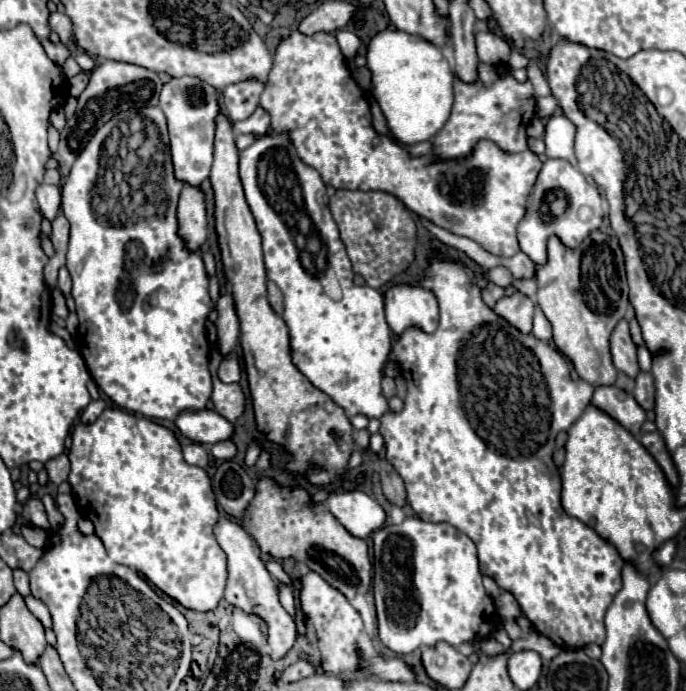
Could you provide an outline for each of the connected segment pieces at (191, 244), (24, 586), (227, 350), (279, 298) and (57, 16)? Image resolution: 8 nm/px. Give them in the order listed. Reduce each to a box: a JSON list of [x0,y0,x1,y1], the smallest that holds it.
[[177,186,207,252],[13,570,29,598],[217,294,239,356],[267,282,283,314],[49,12,71,44]]

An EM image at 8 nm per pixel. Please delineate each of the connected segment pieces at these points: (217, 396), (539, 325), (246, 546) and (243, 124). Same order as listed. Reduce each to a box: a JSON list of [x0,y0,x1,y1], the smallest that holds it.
[[213,378,245,420],[531,306,551,342],[215,518,297,660],[233,106,269,136]]

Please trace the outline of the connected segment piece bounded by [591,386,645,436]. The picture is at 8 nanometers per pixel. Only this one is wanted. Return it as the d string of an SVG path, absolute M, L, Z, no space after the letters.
M599 386L595 388L591 402L593 406L609 414L613 420L617 420L621 426L625 426L625 430L635 436L639 434L641 424L645 422L645 410L637 406L633 394L619 390L617 386Z

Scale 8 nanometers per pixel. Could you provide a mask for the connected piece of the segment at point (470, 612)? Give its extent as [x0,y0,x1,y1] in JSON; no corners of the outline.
[373,516,499,654]

